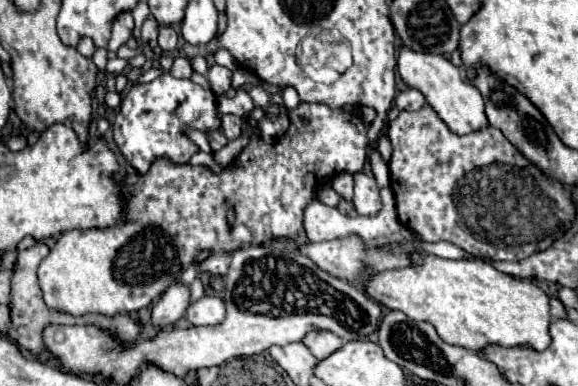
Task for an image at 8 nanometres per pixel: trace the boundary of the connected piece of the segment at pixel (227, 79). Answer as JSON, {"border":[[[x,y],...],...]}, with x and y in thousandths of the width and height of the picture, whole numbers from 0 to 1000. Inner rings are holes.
{"border":[[[369,168],[358,184],[358,210],[369,231],[369,241],[375,246],[393,246],[393,236],[400,231],[400,184],[382,174],[382,168]]]}

